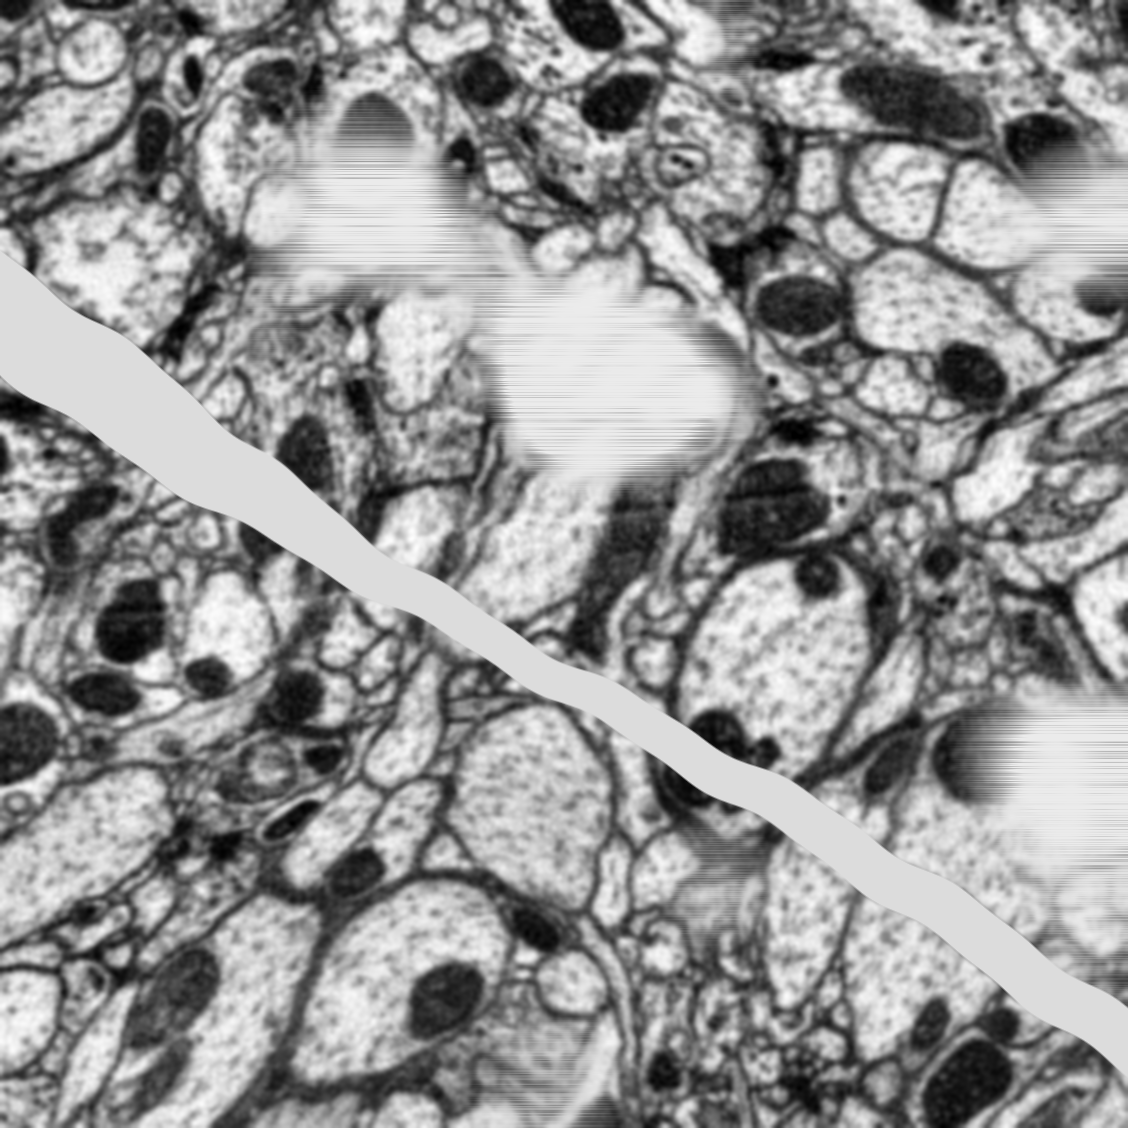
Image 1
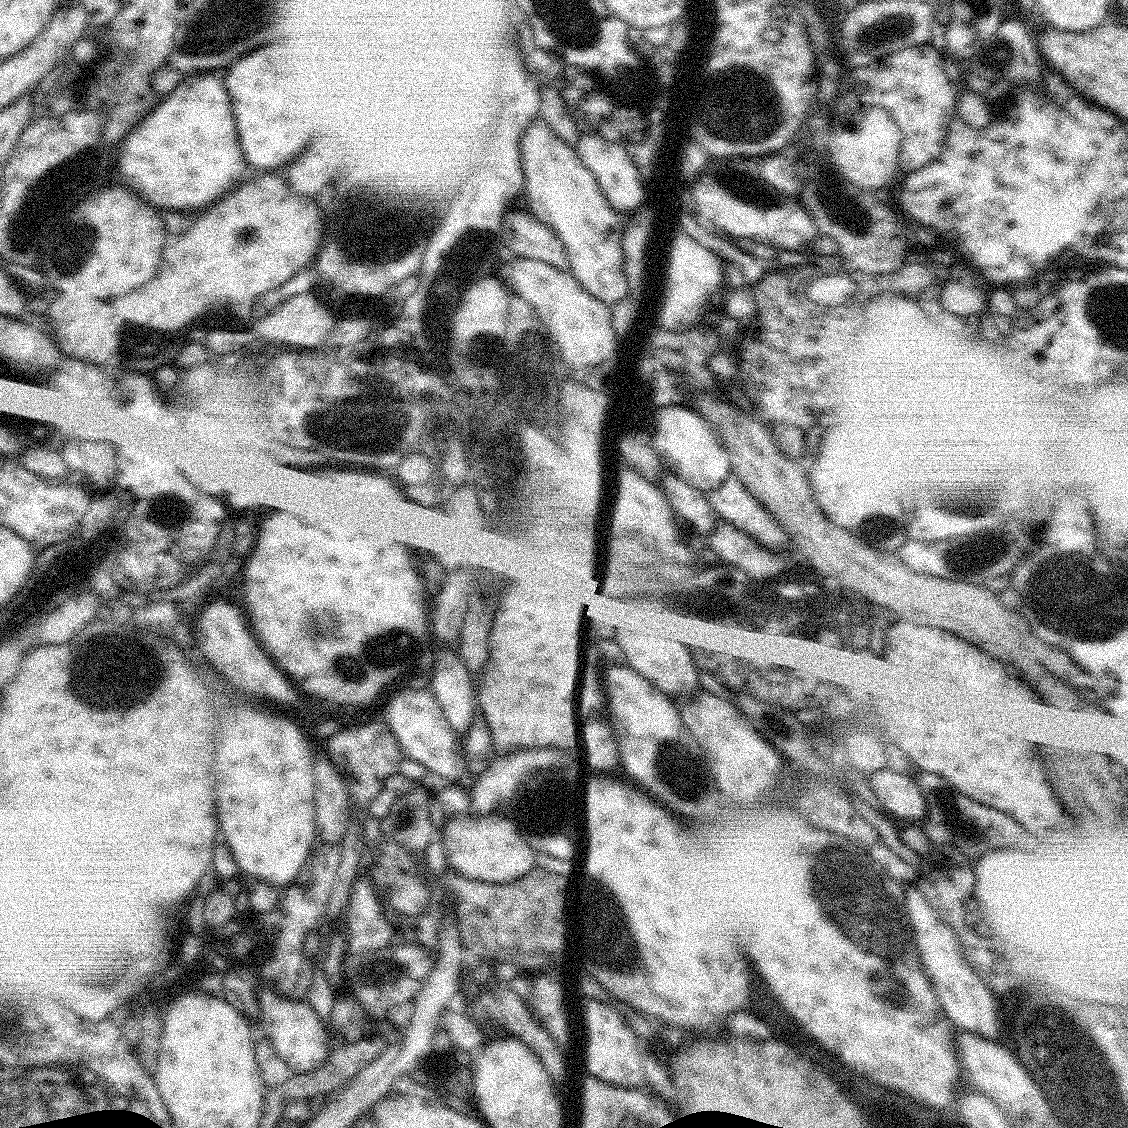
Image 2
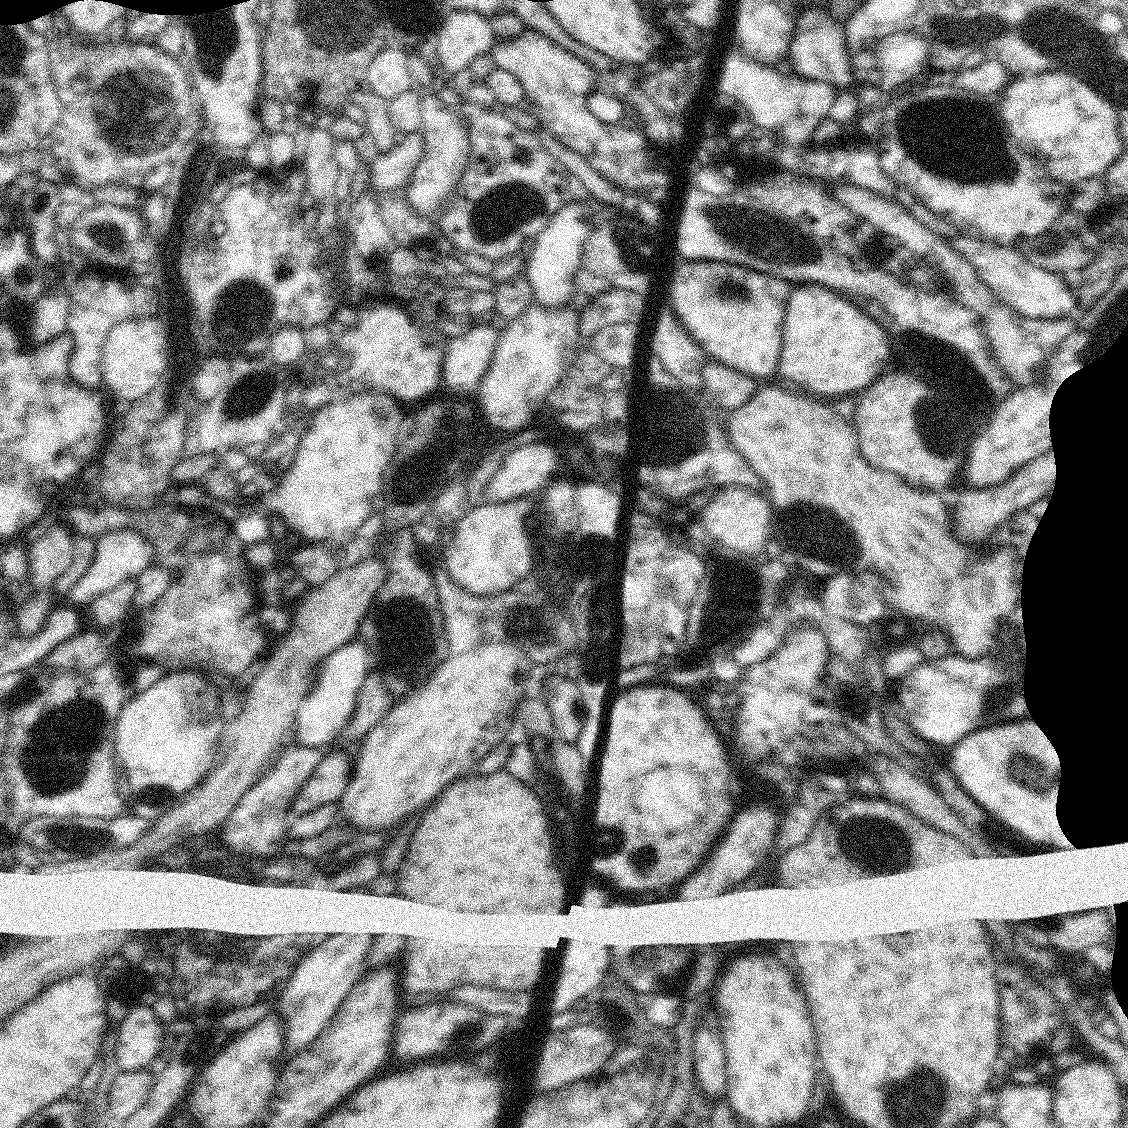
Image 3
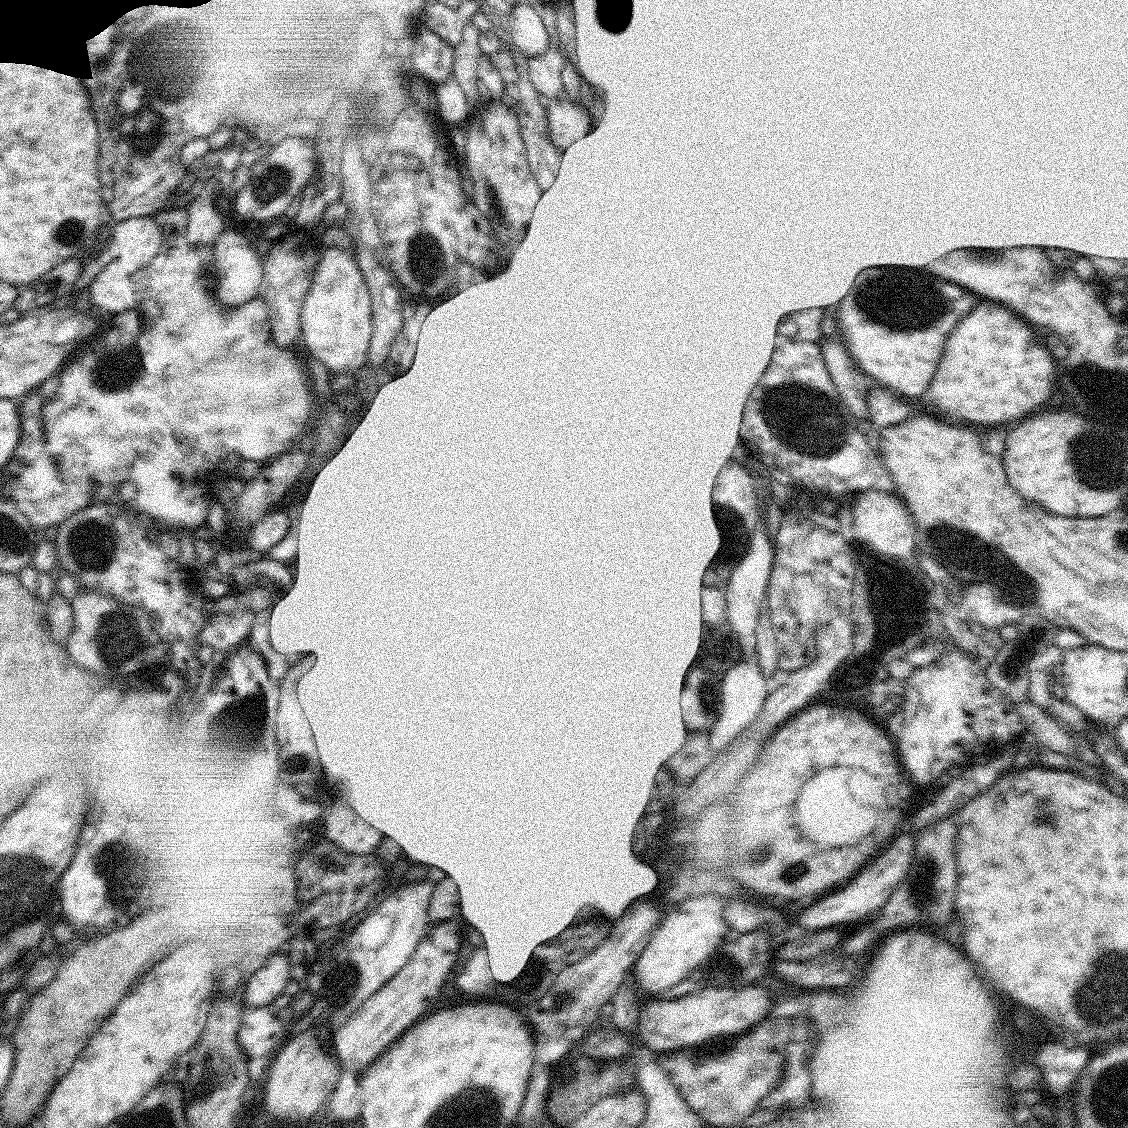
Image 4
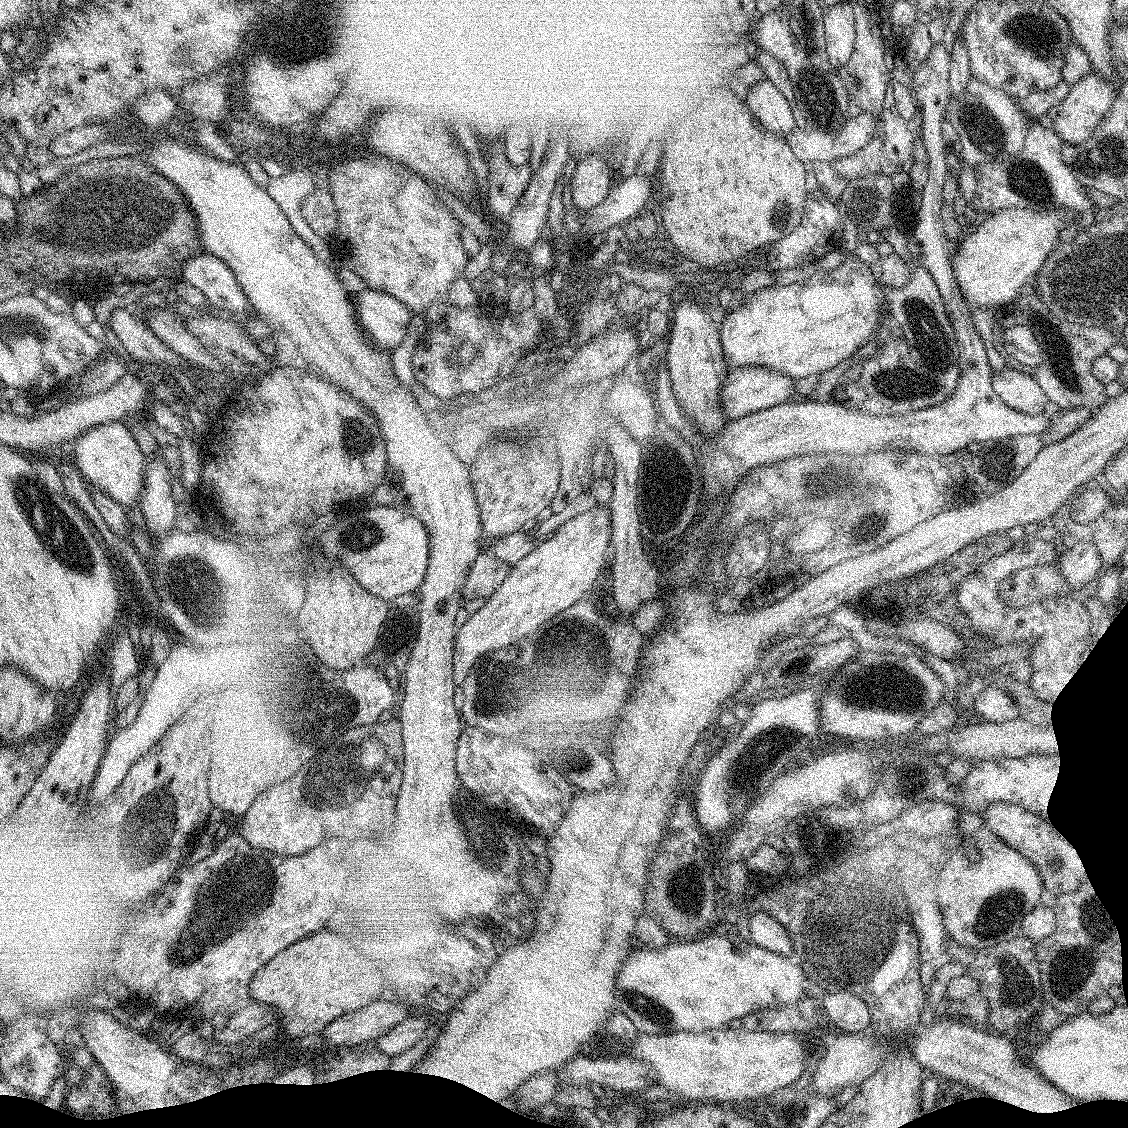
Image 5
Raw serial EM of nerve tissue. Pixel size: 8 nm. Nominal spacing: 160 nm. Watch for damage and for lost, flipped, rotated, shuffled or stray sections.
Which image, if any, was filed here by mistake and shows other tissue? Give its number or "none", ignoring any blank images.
5

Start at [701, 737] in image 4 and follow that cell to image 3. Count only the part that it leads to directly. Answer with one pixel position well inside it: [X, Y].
[570, 761]

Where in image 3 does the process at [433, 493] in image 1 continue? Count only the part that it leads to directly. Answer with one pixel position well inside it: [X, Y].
[328, 710]

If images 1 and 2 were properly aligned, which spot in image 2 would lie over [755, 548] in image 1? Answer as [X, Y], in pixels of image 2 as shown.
[371, 450]

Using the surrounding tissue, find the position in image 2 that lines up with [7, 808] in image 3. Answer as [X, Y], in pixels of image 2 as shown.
[1019, 523]

